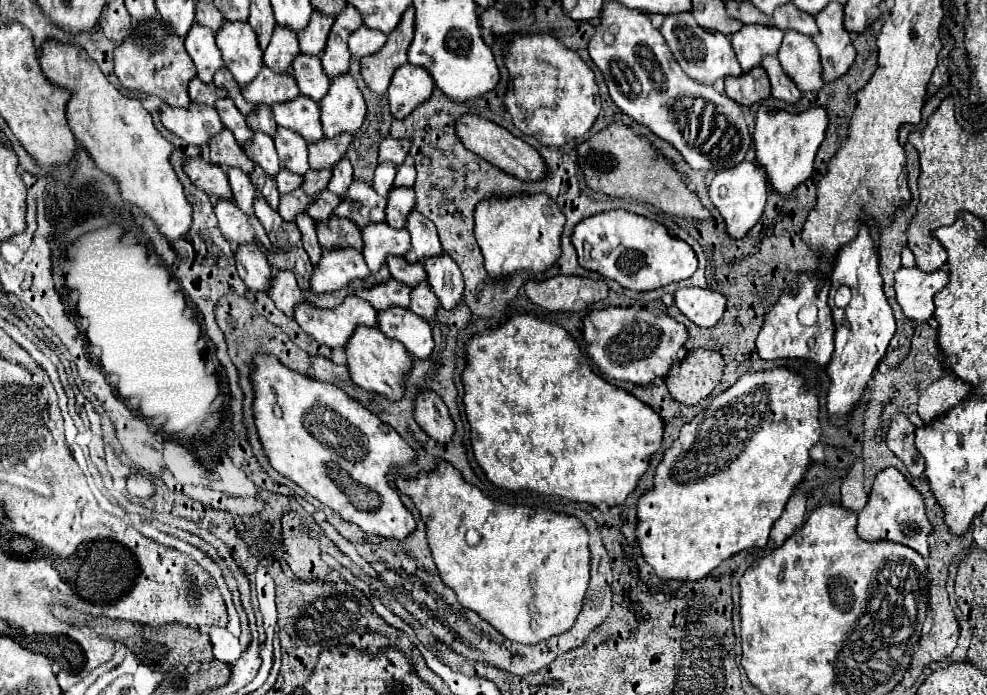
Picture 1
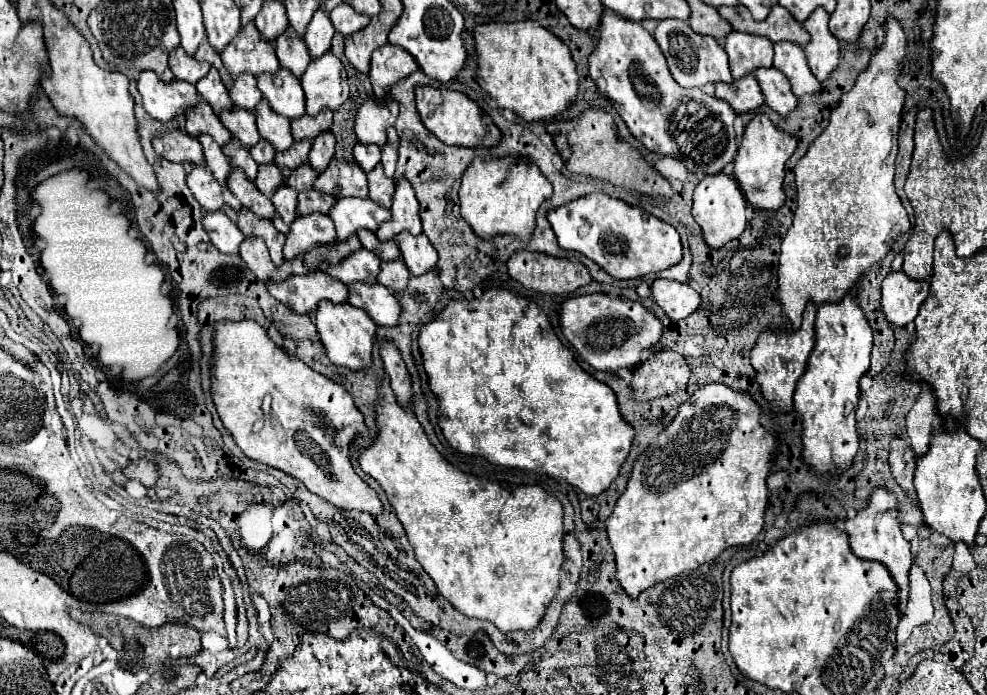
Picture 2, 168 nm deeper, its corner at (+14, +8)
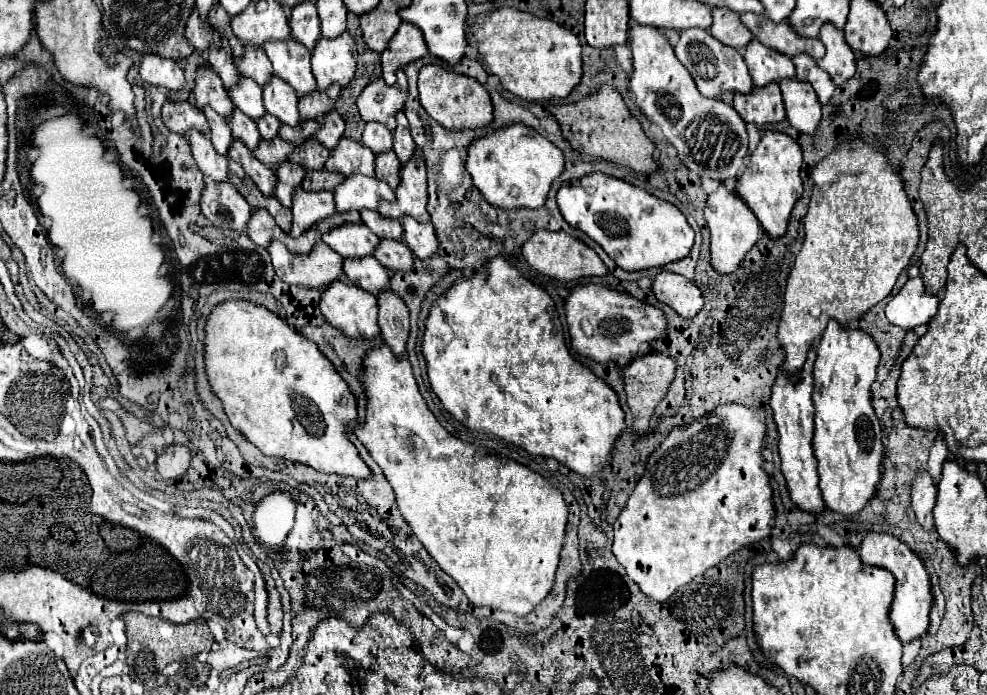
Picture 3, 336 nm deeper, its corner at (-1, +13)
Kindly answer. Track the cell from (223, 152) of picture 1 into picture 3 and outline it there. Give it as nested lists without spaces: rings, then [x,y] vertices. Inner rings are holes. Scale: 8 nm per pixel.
[[[198,66],[192,94],[194,94],[196,108],[200,108],[200,110],[204,106],[212,106],[224,118],[230,116],[234,110],[232,100],[228,98],[228,90],[224,90],[220,76],[214,70],[210,70],[210,66]]]

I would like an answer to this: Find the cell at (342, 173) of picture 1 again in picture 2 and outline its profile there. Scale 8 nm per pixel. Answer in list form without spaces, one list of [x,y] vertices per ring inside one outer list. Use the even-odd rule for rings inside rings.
[[[323,133],[323,135],[319,135],[313,141],[313,147],[311,147],[311,153],[309,153],[309,165],[317,173],[321,173],[331,163],[333,155],[335,155],[335,139],[333,139],[333,133]]]

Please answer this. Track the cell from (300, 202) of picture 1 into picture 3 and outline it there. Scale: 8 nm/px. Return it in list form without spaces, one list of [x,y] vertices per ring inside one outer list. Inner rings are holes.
[[[280,136],[272,138],[272,142],[262,142],[260,146],[254,150],[254,156],[264,162],[268,168],[278,168],[280,162],[284,162],[288,158],[288,154],[294,150],[294,146],[290,142],[280,140]]]

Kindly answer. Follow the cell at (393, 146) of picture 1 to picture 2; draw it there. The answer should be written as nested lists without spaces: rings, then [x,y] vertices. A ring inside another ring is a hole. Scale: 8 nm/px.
[[[367,99],[357,111],[355,133],[361,143],[375,143],[383,147],[387,143],[387,127],[395,125],[397,121],[397,103],[387,101],[373,101]]]

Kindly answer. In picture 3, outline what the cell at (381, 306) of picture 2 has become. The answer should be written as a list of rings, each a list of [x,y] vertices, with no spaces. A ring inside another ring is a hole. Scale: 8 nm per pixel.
[[[374,256],[372,258],[360,258],[360,262],[346,262],[344,260],[344,274],[354,286],[368,290],[372,294],[386,290],[390,284],[388,270],[380,262],[376,262]]]

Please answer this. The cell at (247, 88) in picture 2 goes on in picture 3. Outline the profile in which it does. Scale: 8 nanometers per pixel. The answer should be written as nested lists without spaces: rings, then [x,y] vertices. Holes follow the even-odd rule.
[[[248,46],[240,58],[234,58],[234,64],[240,74],[254,78],[260,86],[264,86],[272,76],[272,64],[268,62],[268,56],[262,48],[256,50],[256,46]]]

